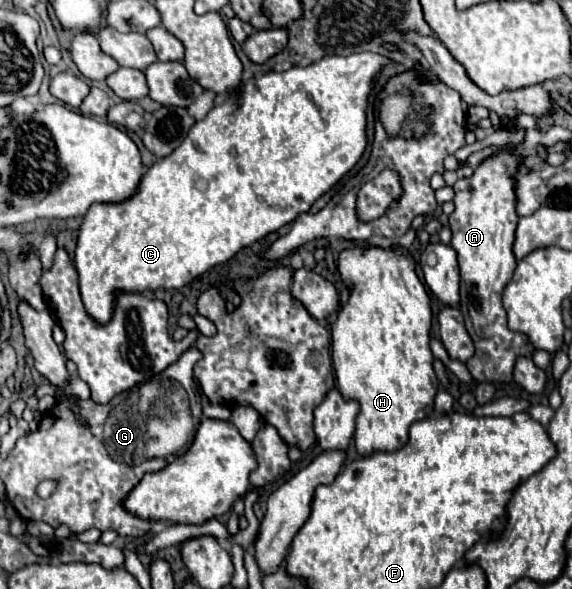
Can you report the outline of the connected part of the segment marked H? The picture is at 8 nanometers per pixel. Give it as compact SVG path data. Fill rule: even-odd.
M347 249L339 255L339 271L343 281L353 291L333 323L331 357L337 389L347 401L357 401L361 405L355 429L355 447L363 457L377 451L401 449L409 439L409 425L425 419L433 411L439 381L433 371L433 353L429 347L431 307L425 287L417 279L413 265L413 259L403 249Z

